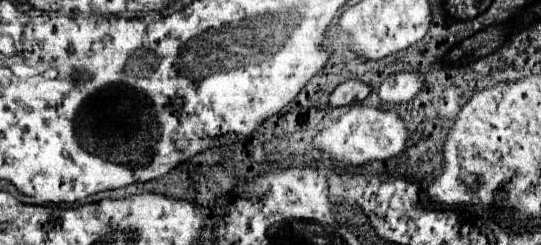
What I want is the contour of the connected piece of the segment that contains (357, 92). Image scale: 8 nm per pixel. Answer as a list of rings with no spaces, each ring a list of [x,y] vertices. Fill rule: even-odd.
[[[351,79],[351,81],[345,81],[341,83],[333,93],[331,93],[331,99],[329,103],[333,107],[341,107],[341,105],[351,105],[353,101],[355,103],[361,103],[363,99],[367,99],[371,93],[371,85],[363,83],[363,81],[357,81],[357,79]]]

